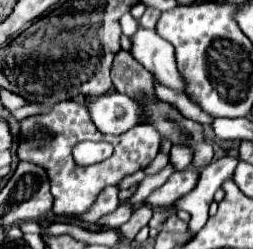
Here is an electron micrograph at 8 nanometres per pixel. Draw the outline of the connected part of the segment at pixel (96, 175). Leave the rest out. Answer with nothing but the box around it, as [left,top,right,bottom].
[17,100,161,214]

